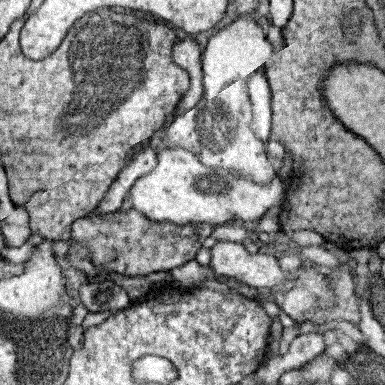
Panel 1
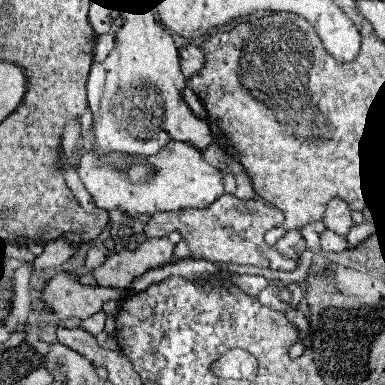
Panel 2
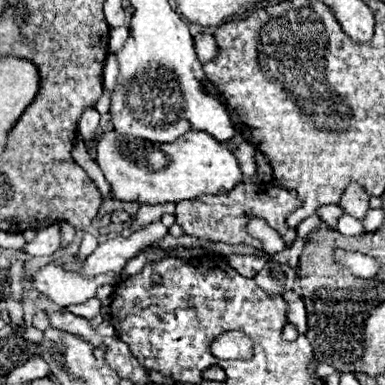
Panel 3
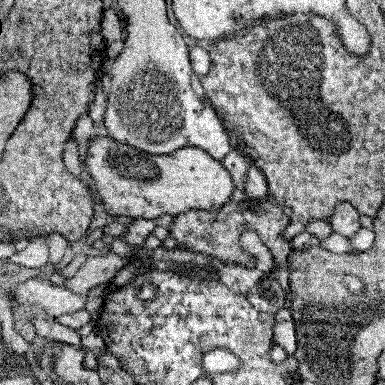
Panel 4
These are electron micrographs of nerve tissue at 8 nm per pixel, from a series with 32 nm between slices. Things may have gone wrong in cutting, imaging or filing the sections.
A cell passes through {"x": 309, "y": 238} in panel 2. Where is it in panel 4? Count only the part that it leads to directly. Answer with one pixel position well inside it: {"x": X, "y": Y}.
{"x": 319, "y": 229}

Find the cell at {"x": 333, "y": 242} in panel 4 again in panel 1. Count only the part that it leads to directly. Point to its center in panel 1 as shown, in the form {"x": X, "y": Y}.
{"x": 16, "y": 256}

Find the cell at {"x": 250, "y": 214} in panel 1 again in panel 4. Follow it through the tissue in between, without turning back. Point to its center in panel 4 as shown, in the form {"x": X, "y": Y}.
{"x": 187, "y": 180}

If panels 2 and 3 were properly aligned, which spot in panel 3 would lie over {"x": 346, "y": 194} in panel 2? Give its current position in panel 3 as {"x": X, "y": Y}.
{"x": 366, "y": 178}

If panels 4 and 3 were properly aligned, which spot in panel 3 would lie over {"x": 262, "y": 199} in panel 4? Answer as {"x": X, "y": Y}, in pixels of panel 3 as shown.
{"x": 268, "y": 183}

